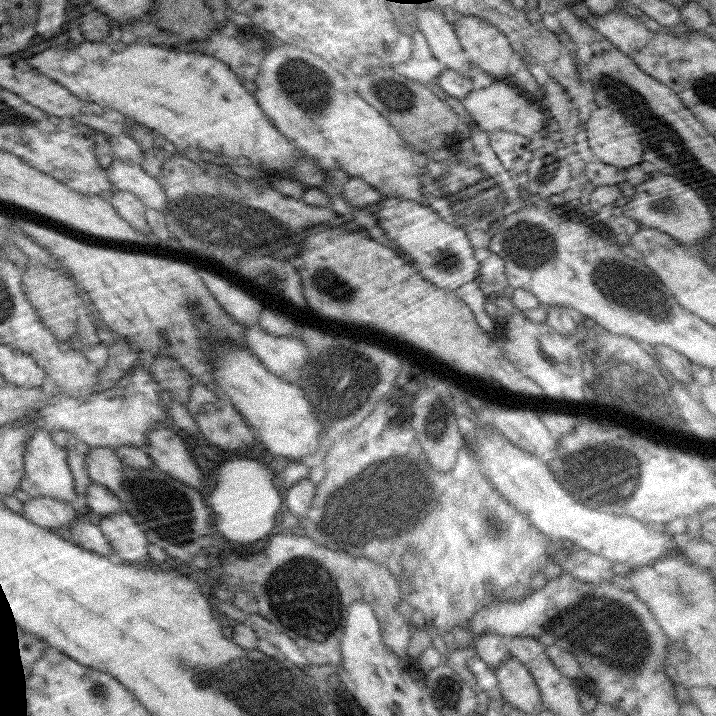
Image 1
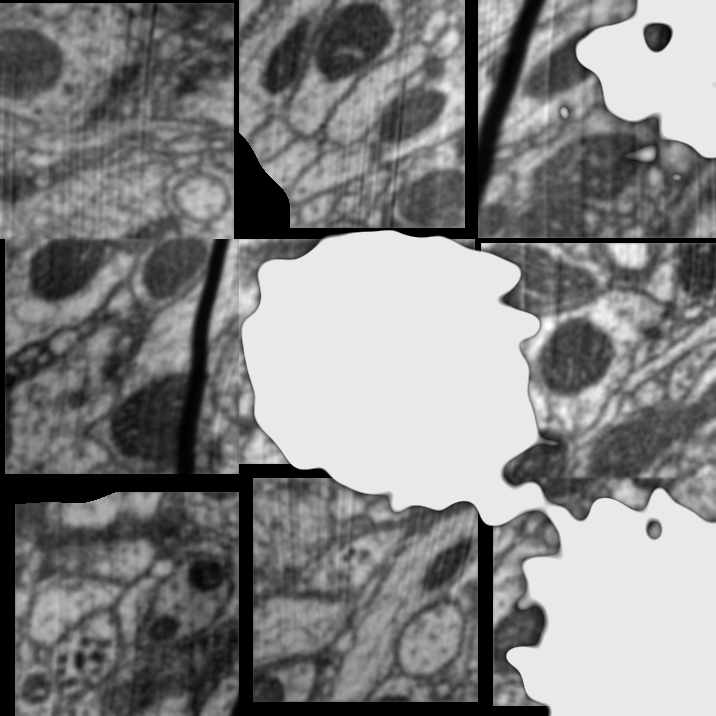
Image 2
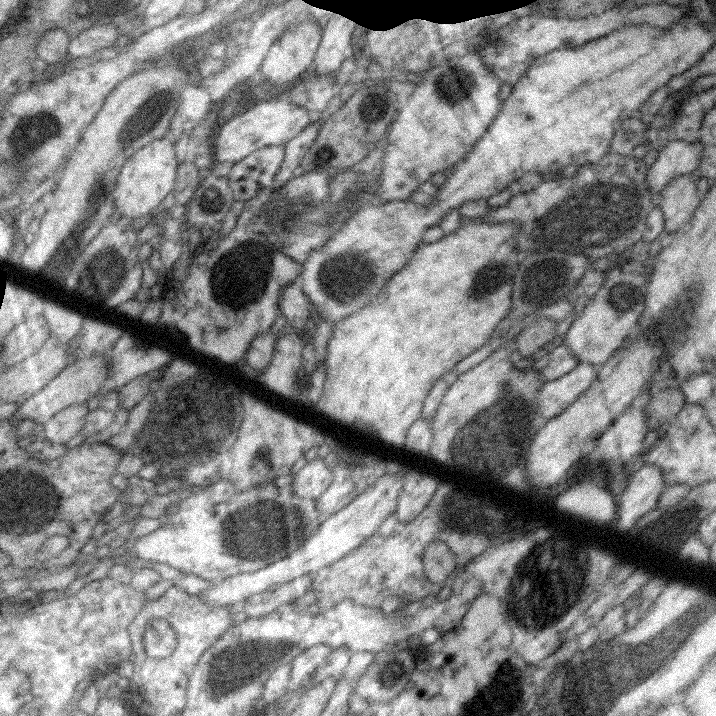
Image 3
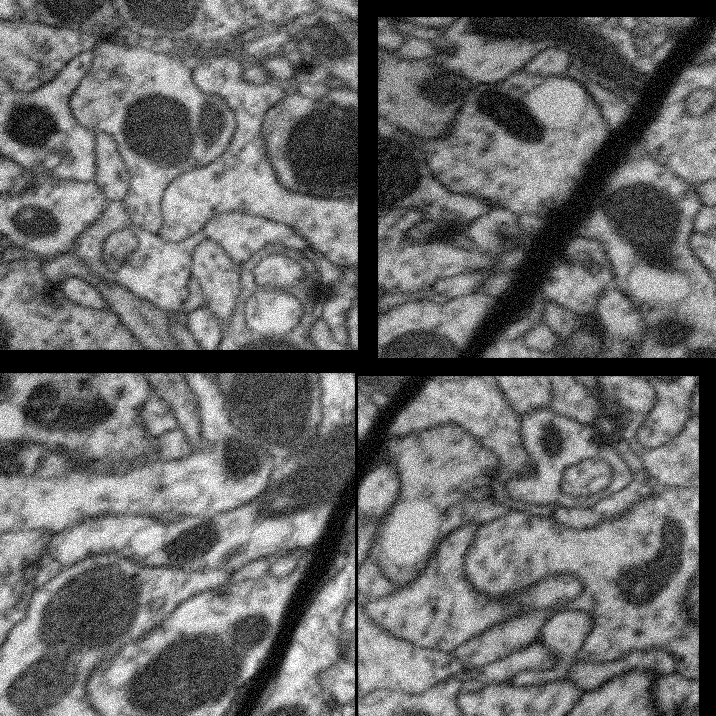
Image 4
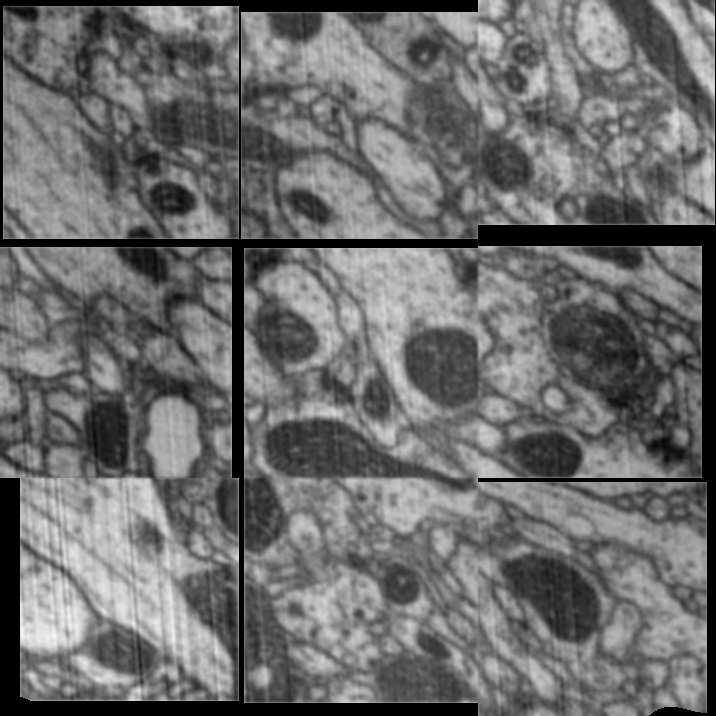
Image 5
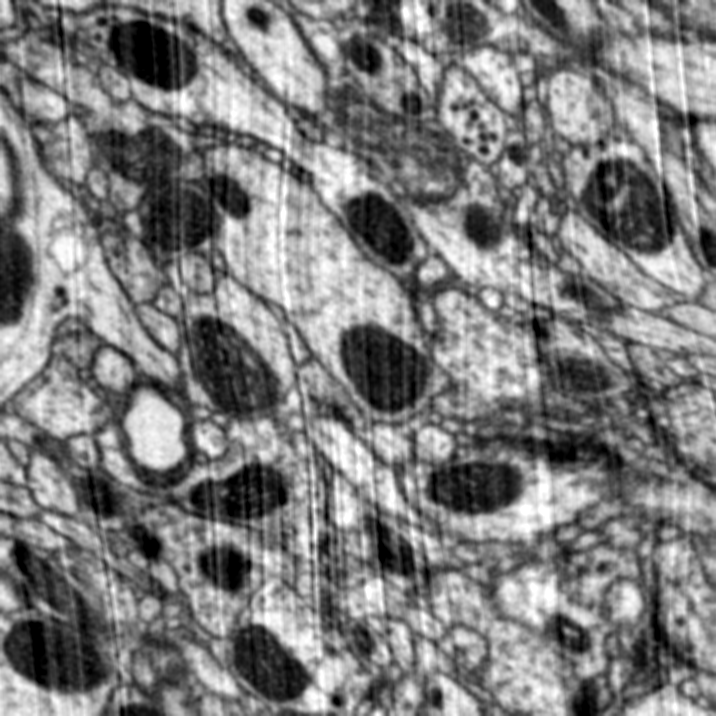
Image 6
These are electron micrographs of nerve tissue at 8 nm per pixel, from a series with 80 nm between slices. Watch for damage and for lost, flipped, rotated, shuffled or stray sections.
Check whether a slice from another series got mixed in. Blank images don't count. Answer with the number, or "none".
4

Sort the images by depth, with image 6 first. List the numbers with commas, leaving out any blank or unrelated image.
6, 2, 3, 1, 5

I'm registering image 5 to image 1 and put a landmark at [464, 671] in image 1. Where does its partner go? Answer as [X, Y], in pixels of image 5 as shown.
[418, 562]

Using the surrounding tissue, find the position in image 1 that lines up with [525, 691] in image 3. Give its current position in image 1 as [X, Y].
[326, 699]

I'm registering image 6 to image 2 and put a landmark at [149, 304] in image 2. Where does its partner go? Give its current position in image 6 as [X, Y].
[407, 267]

